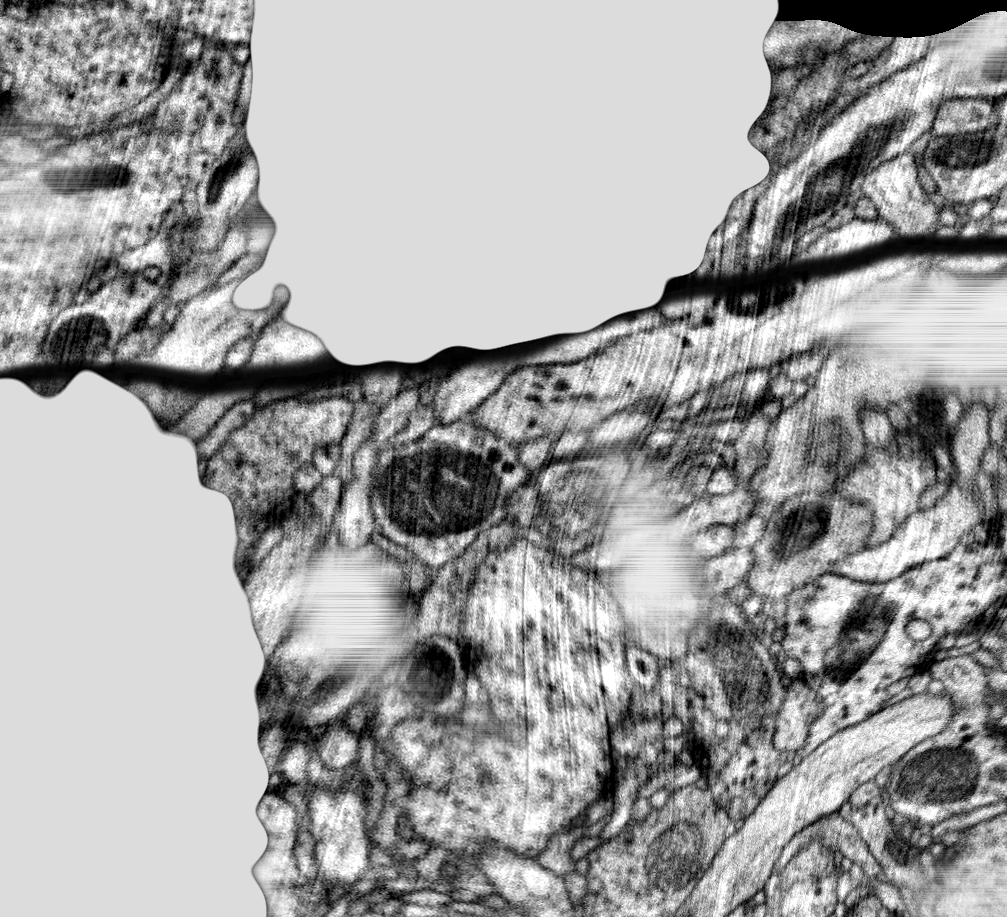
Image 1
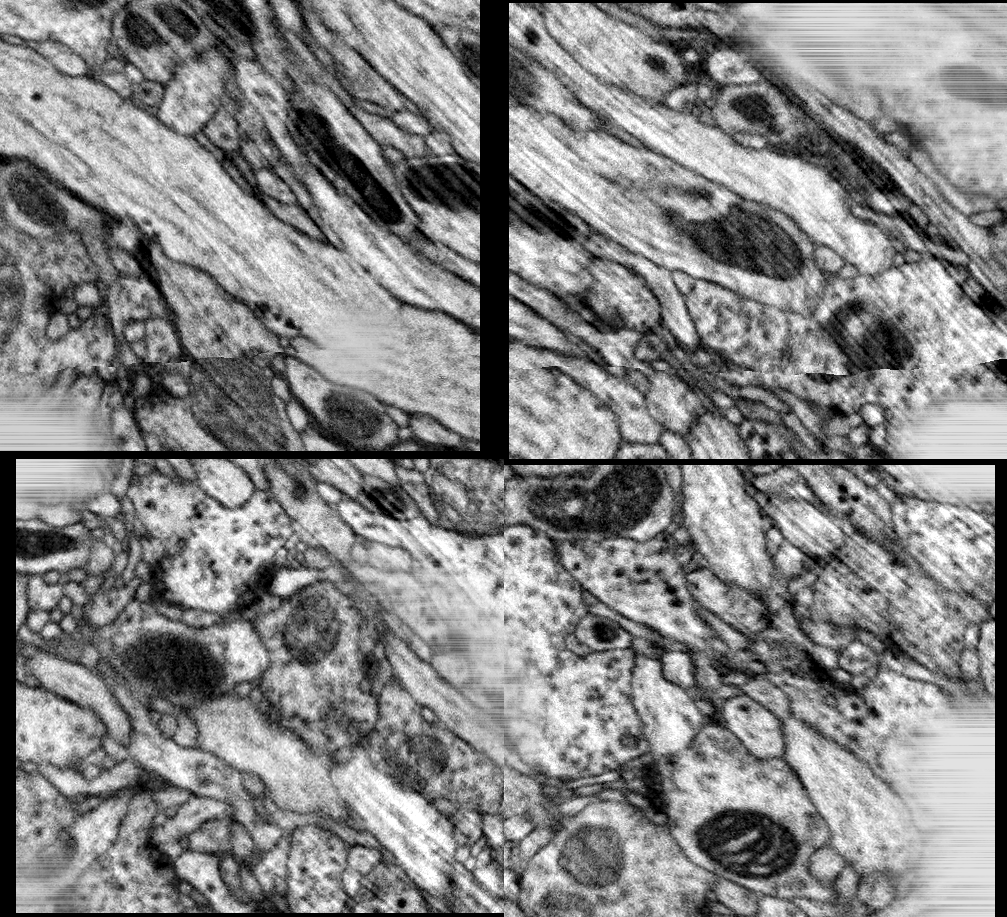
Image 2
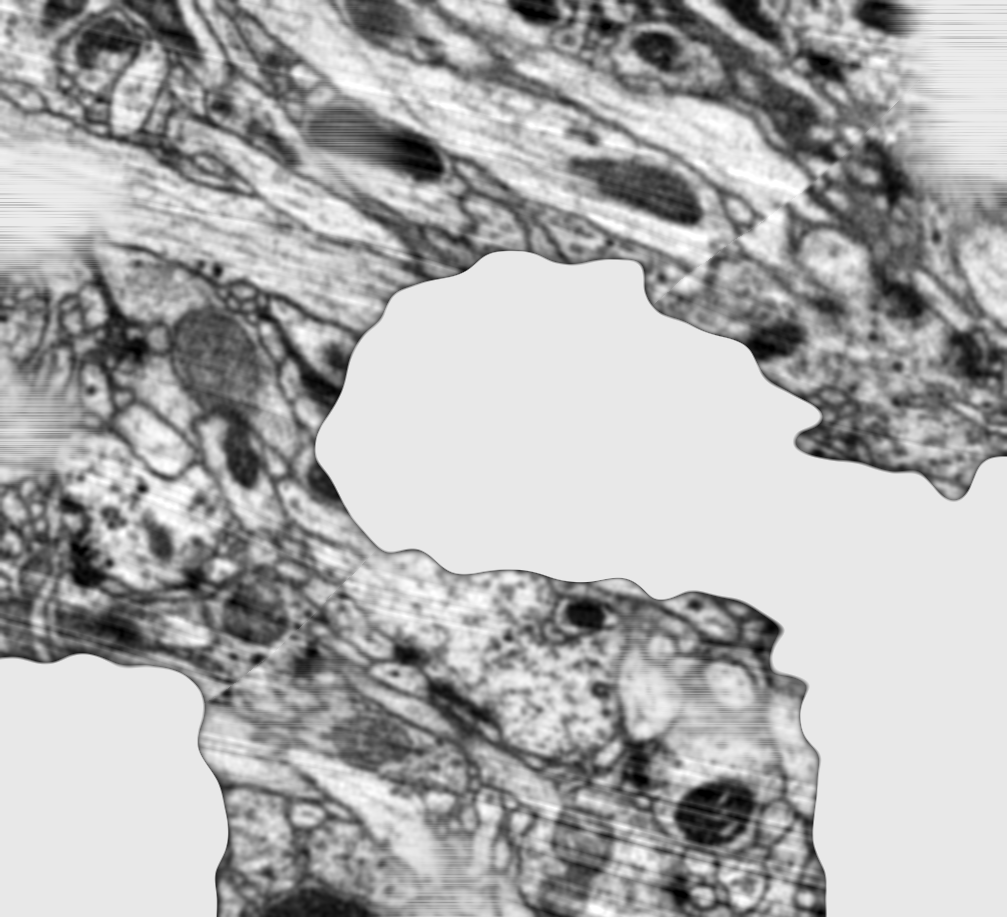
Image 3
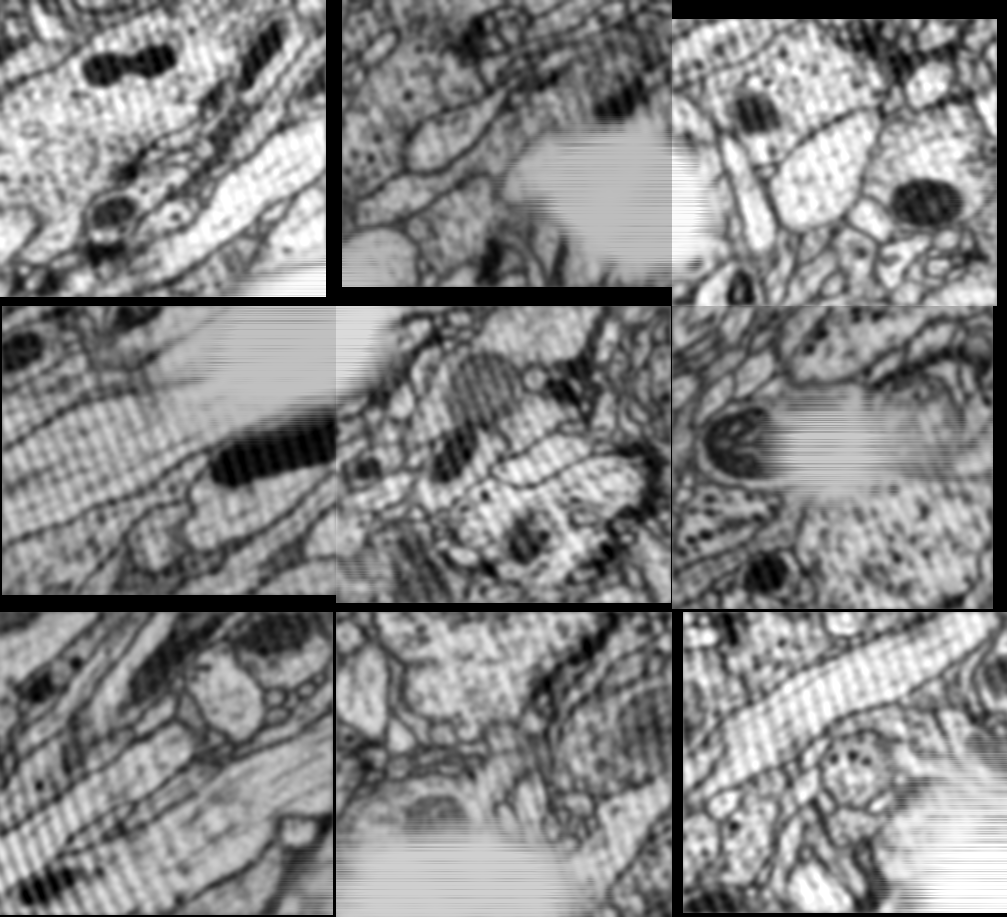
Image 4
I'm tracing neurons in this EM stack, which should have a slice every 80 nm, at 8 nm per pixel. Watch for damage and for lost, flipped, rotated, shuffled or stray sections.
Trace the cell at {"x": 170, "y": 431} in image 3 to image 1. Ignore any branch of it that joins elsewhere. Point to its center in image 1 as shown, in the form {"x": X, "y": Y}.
{"x": 931, "y": 536}

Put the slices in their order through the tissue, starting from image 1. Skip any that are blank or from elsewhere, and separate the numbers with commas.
1, 4, 3, 2

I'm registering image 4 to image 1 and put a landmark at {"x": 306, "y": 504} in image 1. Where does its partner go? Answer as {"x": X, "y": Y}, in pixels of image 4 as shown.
{"x": 656, "y": 106}

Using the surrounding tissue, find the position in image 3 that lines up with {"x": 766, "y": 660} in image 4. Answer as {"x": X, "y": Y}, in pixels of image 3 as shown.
{"x": 262, "y": 696}

